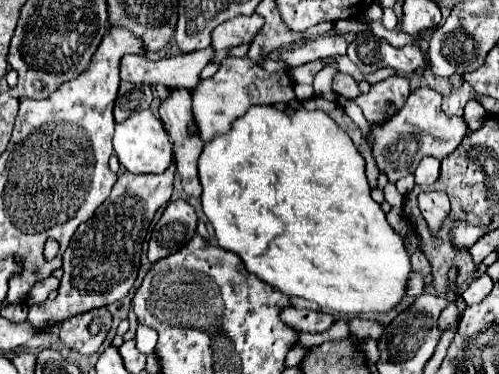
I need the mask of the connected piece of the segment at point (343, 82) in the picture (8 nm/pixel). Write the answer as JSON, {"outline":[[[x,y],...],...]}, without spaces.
{"outline":[[[338,72],[338,74],[334,76],[332,90],[334,90],[336,94],[344,96],[344,98],[350,98],[350,100],[354,100],[354,98],[358,98],[358,96],[362,94],[360,88],[358,88],[358,84],[356,84],[356,80],[354,80],[352,76],[348,76],[348,74],[342,74],[342,72]]]}

